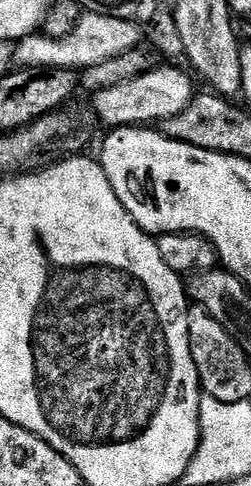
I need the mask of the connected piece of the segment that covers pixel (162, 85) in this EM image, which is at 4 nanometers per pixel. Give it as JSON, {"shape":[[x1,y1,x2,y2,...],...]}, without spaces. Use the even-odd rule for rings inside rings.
{"shape":[[181,66,155,67,147,74,131,82,125,82,123,86,113,86,102,92,92,93,93,108,109,130,130,126,160,125,164,121,175,118,183,110,187,110,187,106,193,101,195,89,188,75,190,76,190,73]]}

